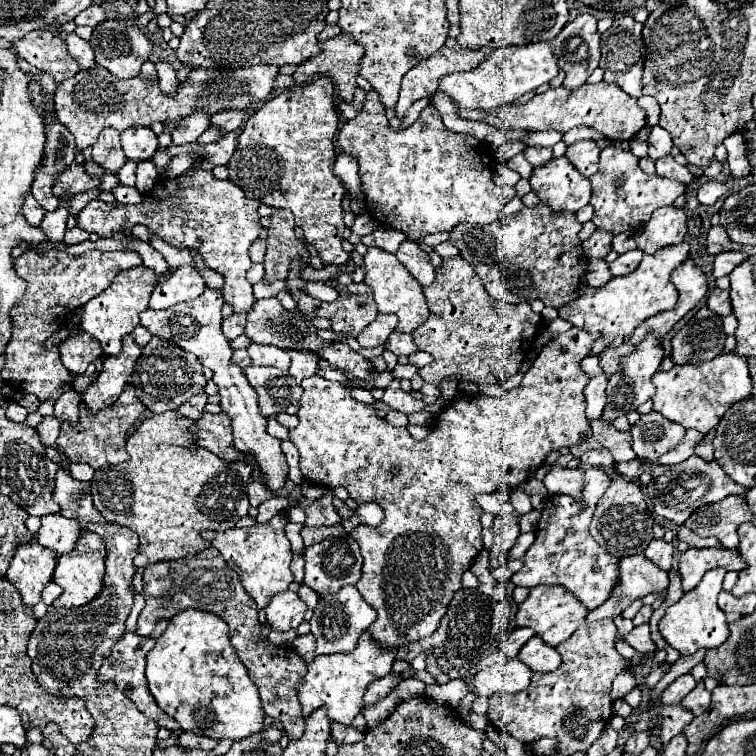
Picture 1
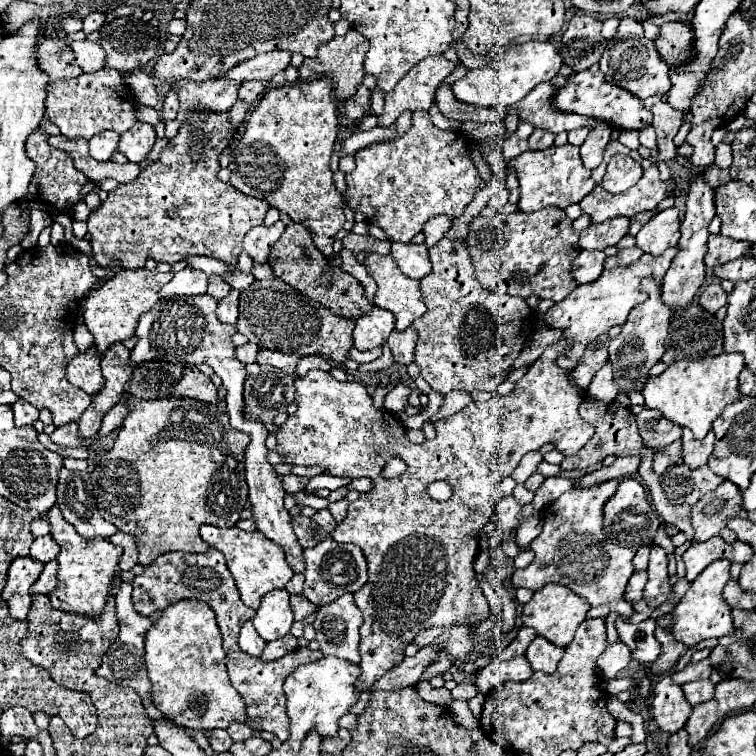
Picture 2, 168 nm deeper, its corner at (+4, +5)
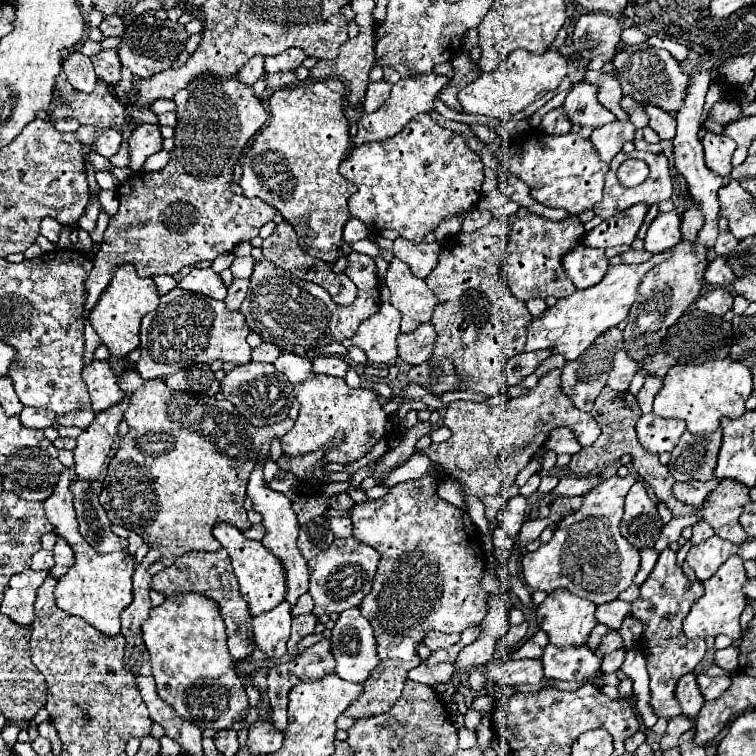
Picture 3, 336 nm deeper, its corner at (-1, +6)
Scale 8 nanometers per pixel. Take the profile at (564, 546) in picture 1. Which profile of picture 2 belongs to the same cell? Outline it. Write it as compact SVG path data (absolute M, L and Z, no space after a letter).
M618 480L604 482L604 486L596 486L594 490L570 490L554 500L544 518L542 534L532 540L530 548L536 558L528 568L516 570L512 576L512 584L516 588L540 590L542 586L554 582L568 586L574 594L586 598L590 606L600 606L624 596L626 584L634 574L632 558L636 550L622 548L614 542L608 542L604 532L604 504L614 496L618 488Z

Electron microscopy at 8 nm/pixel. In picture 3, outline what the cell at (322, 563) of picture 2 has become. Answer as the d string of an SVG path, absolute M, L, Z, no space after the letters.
M355 537L335 539L327 549L317 553L309 561L309 595L315 601L315 615L341 613L343 609L357 607L361 599L371 591L371 581L377 571L379 555Z

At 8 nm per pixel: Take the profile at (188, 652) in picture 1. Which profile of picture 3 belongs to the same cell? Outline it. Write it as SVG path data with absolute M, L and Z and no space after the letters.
M197 593L187 595L175 595L165 599L163 605L153 607L149 613L149 619L143 623L143 641L147 645L147 651L151 655L151 669L153 677L157 681L157 695L169 703L177 715L181 715L185 721L195 723L199 729L227 729L231 727L239 715L243 715L249 707L245 687L241 685L233 659L227 651L227 635L225 635L225 623L219 615L219 607Z

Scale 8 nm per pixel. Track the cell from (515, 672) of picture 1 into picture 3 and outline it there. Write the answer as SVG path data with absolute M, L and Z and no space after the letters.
M509 659L509 661L494 660L487 668L487 679L499 685L537 685L543 679L543 665L539 659Z

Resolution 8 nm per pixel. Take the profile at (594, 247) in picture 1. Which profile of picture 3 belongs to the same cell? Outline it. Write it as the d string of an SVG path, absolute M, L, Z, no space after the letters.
M633 205L633 209L625 209L625 213L601 221L595 229L591 229L583 243L589 247L615 247L615 245L631 245L643 219L647 213L647 205Z

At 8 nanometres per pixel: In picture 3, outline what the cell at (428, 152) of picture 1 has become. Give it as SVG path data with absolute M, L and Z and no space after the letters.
M429 113L413 117L389 143L355 147L339 171L357 187L357 193L349 197L351 215L361 219L367 229L395 229L411 243L421 243L447 215L471 209L481 197L483 183L481 157L469 151L459 133L439 127Z

